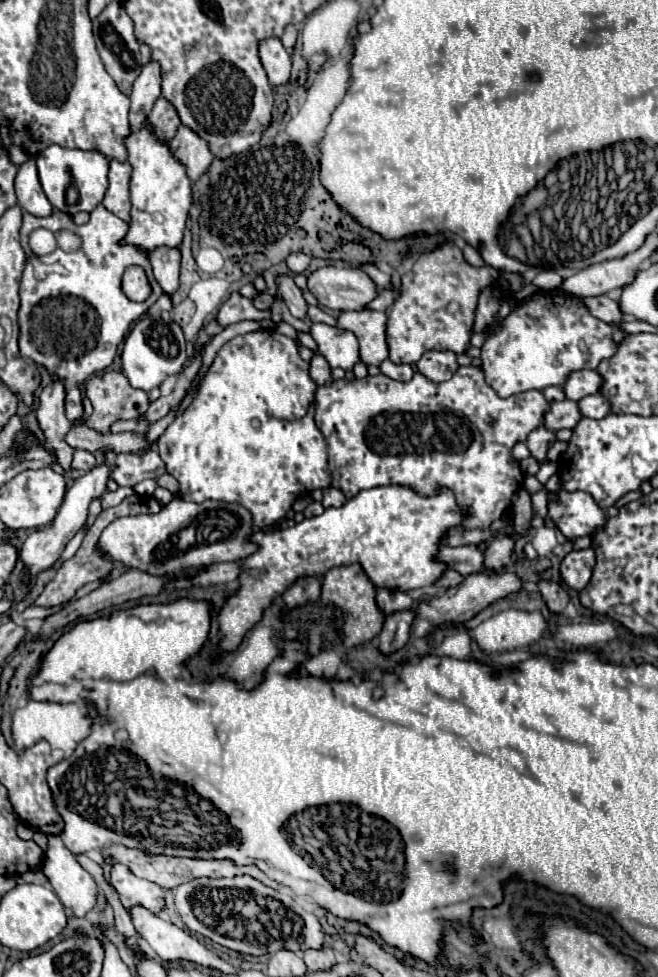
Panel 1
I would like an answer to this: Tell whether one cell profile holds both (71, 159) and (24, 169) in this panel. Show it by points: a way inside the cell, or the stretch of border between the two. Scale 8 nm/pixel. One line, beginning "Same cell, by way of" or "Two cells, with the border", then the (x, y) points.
Two cells, with the border (35, 158), (41, 186), (43, 187), (43, 190), (45, 191), (45, 194), (47, 195), (49, 202), (51, 202), (51, 204), (54, 206), (54, 209)

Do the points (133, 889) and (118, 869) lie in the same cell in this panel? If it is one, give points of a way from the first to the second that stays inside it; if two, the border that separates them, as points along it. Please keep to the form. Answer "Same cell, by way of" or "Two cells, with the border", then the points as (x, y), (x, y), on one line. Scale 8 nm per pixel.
Same cell, by way of (127, 881)

